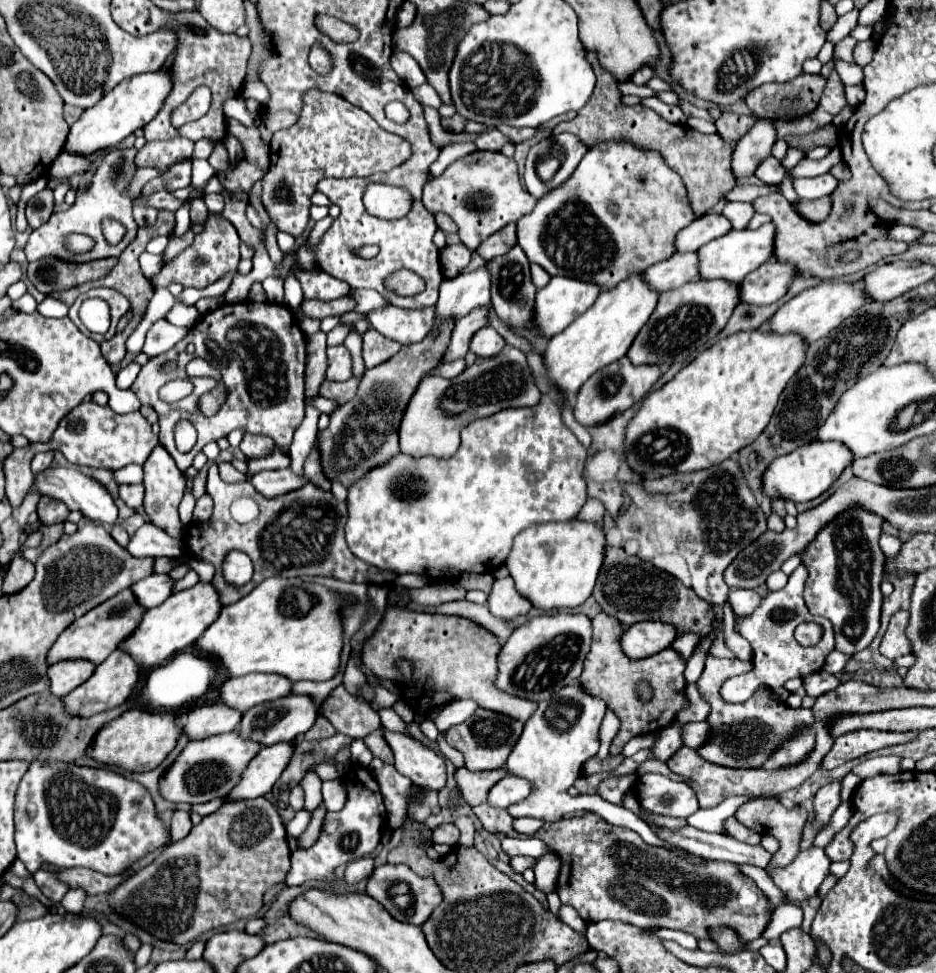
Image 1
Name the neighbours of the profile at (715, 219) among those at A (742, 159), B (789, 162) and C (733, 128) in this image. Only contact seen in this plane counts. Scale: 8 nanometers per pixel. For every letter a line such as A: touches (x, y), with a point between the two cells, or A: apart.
A: apart
B: apart
C: apart

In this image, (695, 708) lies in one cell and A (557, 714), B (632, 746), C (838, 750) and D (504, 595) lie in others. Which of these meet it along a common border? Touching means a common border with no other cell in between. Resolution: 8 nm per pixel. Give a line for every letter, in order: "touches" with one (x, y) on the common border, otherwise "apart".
A: apart
B: apart
C: apart
D: apart

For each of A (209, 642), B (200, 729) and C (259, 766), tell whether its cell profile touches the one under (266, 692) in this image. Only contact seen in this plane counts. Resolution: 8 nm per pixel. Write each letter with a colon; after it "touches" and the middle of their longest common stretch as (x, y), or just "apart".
A: touches (265, 672)
B: touches (231, 707)
C: apart

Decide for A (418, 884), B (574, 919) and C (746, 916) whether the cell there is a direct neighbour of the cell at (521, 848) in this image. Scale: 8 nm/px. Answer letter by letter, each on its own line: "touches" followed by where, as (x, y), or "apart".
A: apart
B: apart
C: touches (541, 840)

